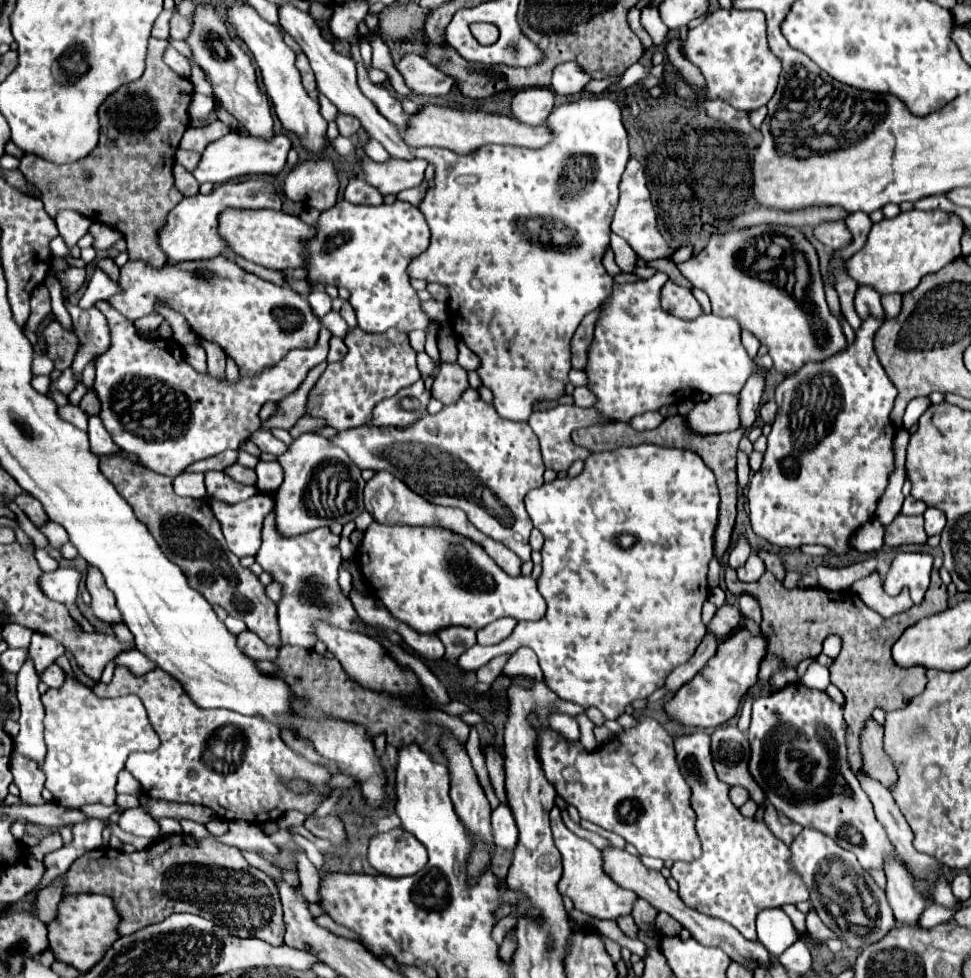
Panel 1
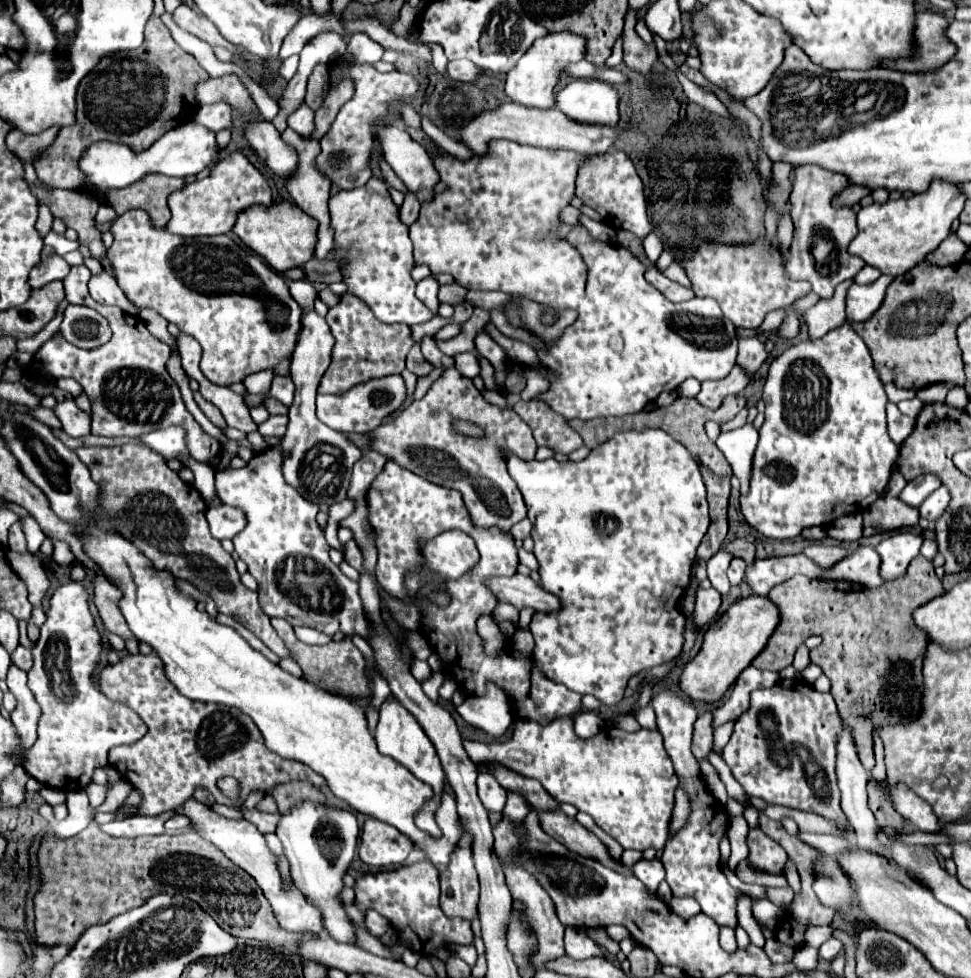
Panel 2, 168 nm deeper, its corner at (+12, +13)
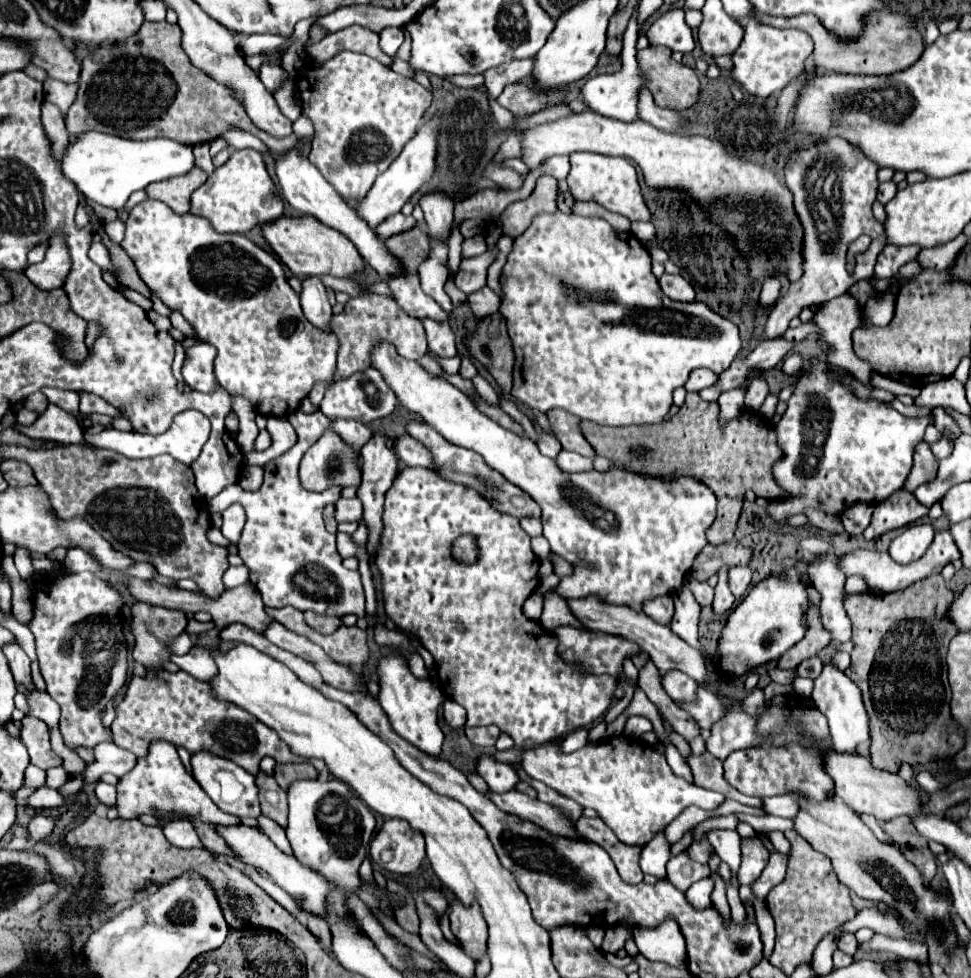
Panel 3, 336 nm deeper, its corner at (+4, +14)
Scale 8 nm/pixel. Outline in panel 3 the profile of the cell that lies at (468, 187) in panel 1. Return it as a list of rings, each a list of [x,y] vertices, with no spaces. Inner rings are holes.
[[[636,12],[632,16],[632,22],[628,22],[628,28],[624,32],[622,57],[622,70],[616,74],[598,74],[592,76],[580,90],[582,102],[598,114],[610,114],[610,116],[624,116],[626,122],[632,122],[638,116],[636,102],[638,102],[638,90],[644,86],[644,80],[640,76],[638,64],[636,64],[636,40],[638,40],[638,24],[636,24]]]

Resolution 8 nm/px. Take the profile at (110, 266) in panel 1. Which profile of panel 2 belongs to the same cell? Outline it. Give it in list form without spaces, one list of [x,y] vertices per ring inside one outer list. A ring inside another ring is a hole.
[[[32,187],[32,193],[40,199],[40,203],[50,207],[54,217],[64,217],[66,225],[78,231],[80,243],[90,249],[94,259],[102,259],[106,255],[106,247],[102,245],[100,231],[94,223],[100,203],[92,195],[74,189],[56,189],[46,195],[38,187]]]

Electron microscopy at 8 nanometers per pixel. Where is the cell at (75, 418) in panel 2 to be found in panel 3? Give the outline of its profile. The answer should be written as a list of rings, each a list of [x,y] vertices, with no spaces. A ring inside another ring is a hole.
[[[44,388],[42,390],[48,400],[56,406],[60,406],[62,410],[70,412],[70,414],[78,414],[78,392],[64,392],[64,390],[58,390],[58,388]]]

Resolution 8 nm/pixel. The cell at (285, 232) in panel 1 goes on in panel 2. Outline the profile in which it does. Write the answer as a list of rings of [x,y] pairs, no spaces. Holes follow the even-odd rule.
[[[282,201],[272,203],[270,207],[254,205],[238,215],[238,221],[232,229],[252,251],[256,251],[260,257],[266,259],[266,263],[276,269],[278,273],[284,273],[294,267],[302,267],[306,261],[314,257],[316,247],[316,233],[318,233],[318,221],[310,215],[306,215],[298,205]]]

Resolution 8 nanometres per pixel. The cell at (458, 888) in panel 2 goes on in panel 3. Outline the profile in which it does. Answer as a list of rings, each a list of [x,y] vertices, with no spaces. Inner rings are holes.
[[[454,898],[448,918],[454,936],[460,940],[460,948],[470,958],[480,960],[486,954],[486,938],[488,938],[488,930],[484,924],[484,916],[480,914],[480,906],[476,902],[464,906],[458,898]]]

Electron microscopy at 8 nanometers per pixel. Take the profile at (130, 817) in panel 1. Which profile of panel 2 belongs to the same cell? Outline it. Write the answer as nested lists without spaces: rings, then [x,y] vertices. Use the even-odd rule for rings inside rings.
[[[126,655],[120,663],[106,665],[100,671],[98,685],[108,699],[124,701],[148,725],[148,733],[140,741],[120,745],[108,757],[108,763],[122,779],[144,793],[144,803],[140,805],[142,815],[160,815],[182,805],[192,797],[196,787],[210,789],[216,803],[228,805],[228,799],[216,787],[216,781],[228,775],[240,781],[240,795],[244,799],[250,791],[262,789],[268,793],[278,783],[294,779],[310,781],[314,787],[326,783],[308,765],[272,753],[264,745],[254,721],[240,709],[192,701],[176,693],[172,681],[164,677],[164,665],[160,665],[160,657],[156,655]]]

